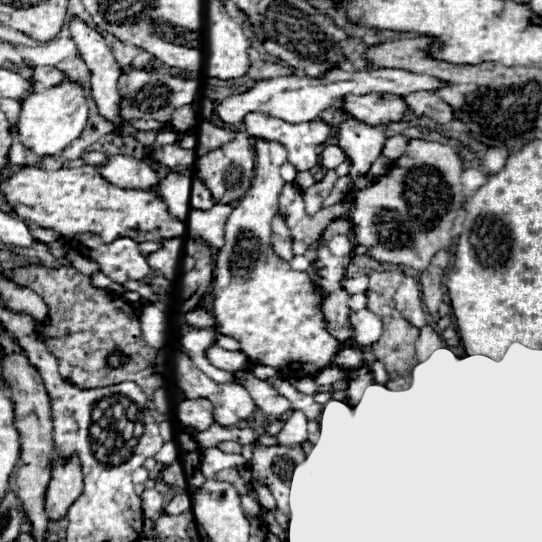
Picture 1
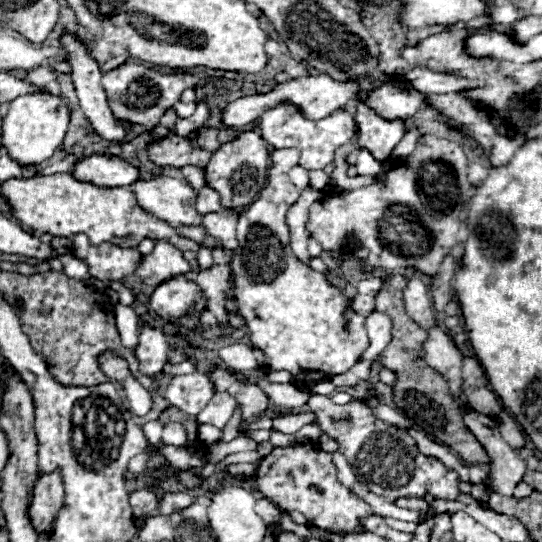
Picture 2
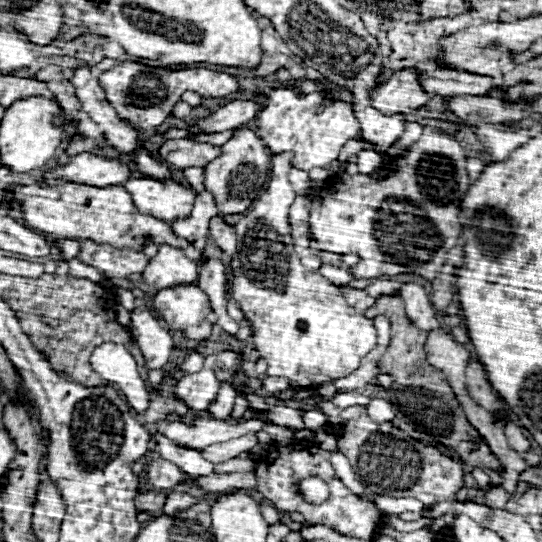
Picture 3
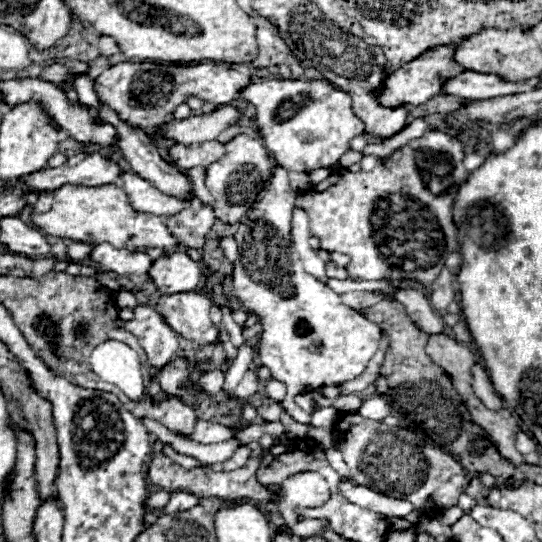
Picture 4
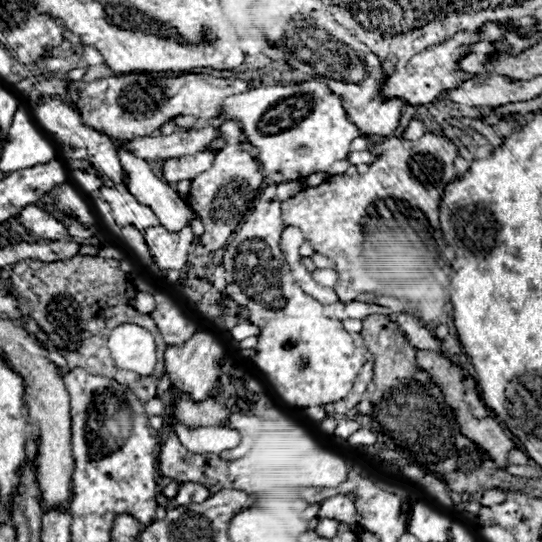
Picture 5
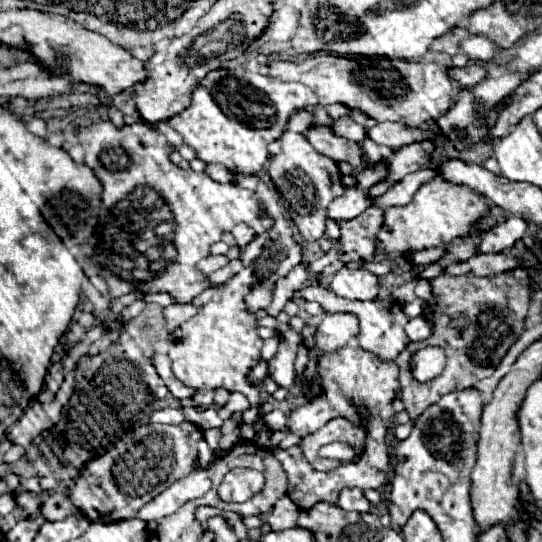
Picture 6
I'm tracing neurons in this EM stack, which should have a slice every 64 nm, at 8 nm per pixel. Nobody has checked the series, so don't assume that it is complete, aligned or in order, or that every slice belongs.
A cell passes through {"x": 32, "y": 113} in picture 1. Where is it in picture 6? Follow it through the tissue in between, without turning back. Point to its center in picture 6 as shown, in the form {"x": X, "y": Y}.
{"x": 522, "y": 156}

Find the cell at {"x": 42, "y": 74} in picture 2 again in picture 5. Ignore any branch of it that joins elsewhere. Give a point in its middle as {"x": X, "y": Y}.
{"x": 49, "y": 87}

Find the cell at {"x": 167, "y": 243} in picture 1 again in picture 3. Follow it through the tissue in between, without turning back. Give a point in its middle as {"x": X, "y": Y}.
{"x": 170, "y": 267}

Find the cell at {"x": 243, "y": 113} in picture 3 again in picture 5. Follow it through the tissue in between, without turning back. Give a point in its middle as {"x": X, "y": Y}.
{"x": 184, "y": 143}

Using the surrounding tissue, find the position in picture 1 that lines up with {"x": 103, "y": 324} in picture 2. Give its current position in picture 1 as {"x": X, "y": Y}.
{"x": 127, "y": 323}

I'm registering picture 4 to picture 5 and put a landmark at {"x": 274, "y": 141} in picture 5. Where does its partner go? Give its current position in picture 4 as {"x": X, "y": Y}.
{"x": 283, "y": 132}

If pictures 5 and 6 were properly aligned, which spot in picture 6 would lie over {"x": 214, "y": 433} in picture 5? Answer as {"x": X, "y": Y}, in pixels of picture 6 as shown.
{"x": 338, "y": 445}

